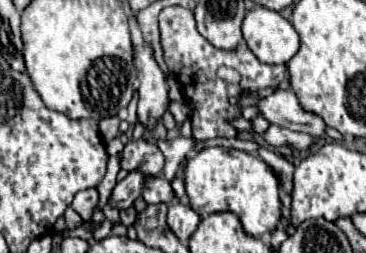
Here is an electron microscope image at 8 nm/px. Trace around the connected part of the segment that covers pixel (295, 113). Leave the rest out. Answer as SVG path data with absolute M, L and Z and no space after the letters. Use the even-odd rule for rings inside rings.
M275 90L271 96L263 98L257 106L261 110L261 116L265 116L271 124L305 132L315 138L325 136L323 118L303 110L293 90Z

